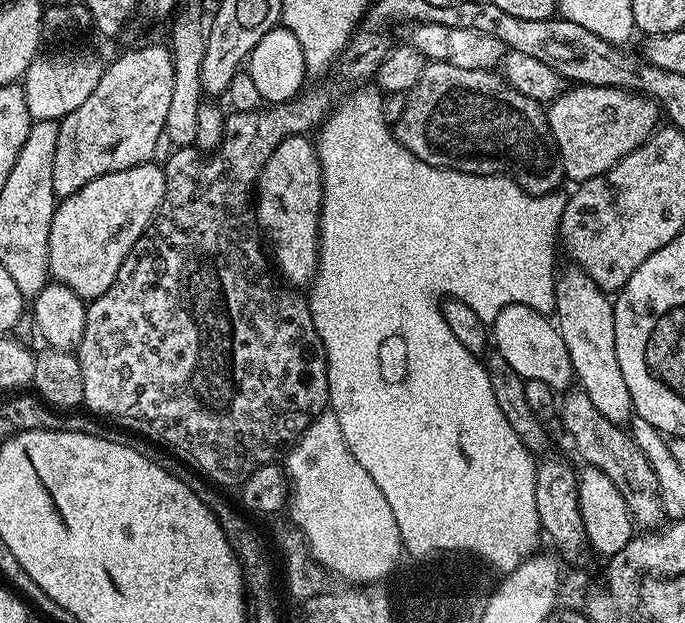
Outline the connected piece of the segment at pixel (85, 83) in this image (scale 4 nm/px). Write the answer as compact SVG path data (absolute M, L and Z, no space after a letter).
M84 52L44 55L39 55L34 59L22 77L24 97L33 121L54 120L58 122L90 98L90 94L94 92L101 80L104 64L94 55Z

